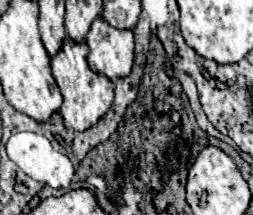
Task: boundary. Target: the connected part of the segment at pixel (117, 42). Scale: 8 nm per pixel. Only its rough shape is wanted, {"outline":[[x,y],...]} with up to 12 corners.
{"outline":[[98,16],[86,36],[90,64],[110,80],[130,74],[134,34]]}

